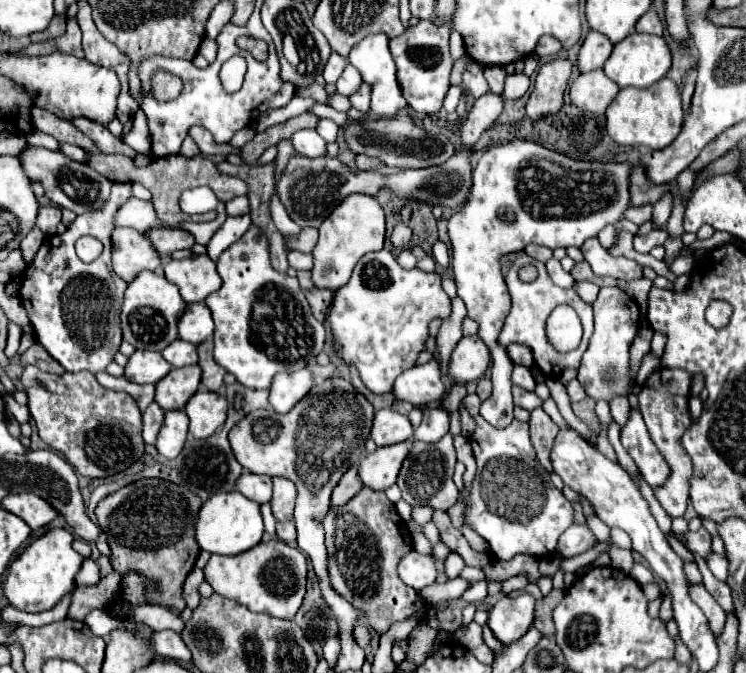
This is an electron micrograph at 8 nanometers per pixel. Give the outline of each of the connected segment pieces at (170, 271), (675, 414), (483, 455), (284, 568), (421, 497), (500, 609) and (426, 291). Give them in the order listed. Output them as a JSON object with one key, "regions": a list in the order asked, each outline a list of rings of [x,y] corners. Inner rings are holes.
{"regions":[[[[190,256],[184,260],[170,260],[164,266],[166,278],[178,286],[186,304],[204,302],[208,294],[220,288],[216,264],[206,256]]],[[[660,368],[656,370],[644,384],[642,392],[638,394],[639,409],[644,416],[646,428],[650,432],[652,442],[656,444],[658,452],[664,456],[664,460],[670,466],[670,478],[666,484],[658,486],[654,490],[656,500],[660,506],[672,516],[684,516],[686,504],[688,504],[688,486],[690,486],[690,474],[692,474],[692,464],[684,448],[680,446],[680,436],[684,430],[692,424],[690,412],[688,412],[688,396],[690,396],[690,374],[684,370],[672,370],[672,368]]],[[[482,416],[474,418],[476,430],[472,432],[472,452],[478,464],[476,478],[470,490],[470,506],[466,506],[466,524],[470,524],[490,546],[492,558],[510,560],[516,554],[532,554],[546,558],[554,554],[558,538],[574,522],[574,508],[560,490],[554,488],[550,474],[542,468],[530,442],[528,424],[514,420],[508,428],[500,430],[488,424]]],[[[268,540],[236,556],[214,554],[204,568],[204,574],[206,582],[216,594],[236,600],[252,612],[264,612],[274,618],[292,620],[306,592],[308,566],[306,556],[298,548],[292,548],[282,540]]],[[[446,434],[436,444],[414,442],[402,470],[398,474],[398,488],[402,490],[402,500],[410,506],[430,506],[434,510],[448,510],[458,502],[458,488],[452,482],[456,464],[456,452],[452,446],[452,434]]],[[[522,594],[518,598],[502,596],[490,610],[488,618],[488,626],[494,636],[504,644],[520,640],[534,622],[534,604],[536,600],[530,594]]],[[[386,250],[364,254],[354,266],[350,280],[334,292],[334,302],[330,306],[328,322],[334,332],[334,348],[346,364],[354,364],[360,372],[362,382],[374,392],[390,392],[398,374],[414,366],[420,352],[424,352],[424,340],[428,338],[428,322],[434,318],[446,320],[450,316],[450,298],[440,286],[438,274],[426,274],[422,270],[402,270],[396,258]]]]}

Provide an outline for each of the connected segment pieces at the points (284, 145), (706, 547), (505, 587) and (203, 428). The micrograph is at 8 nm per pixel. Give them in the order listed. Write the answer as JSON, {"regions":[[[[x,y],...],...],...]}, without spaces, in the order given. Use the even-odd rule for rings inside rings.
{"regions":[[[[284,140],[284,142],[280,142],[280,144],[278,144],[278,156],[276,156],[276,162],[278,162],[278,168],[276,168],[276,178],[278,178],[280,170],[284,170],[284,166],[286,166],[288,158],[290,158],[292,154],[294,154],[294,148],[292,148],[290,140]]],[[[702,528],[702,530],[698,530],[698,532],[688,532],[688,536],[686,536],[686,546],[706,558],[708,552],[712,550],[712,548],[710,548],[710,534],[708,534],[708,530]]],[[[526,575],[514,576],[508,580],[502,582],[502,591],[504,594],[509,594],[515,590],[523,590],[528,584]]],[[[198,390],[186,404],[184,412],[190,418],[190,434],[194,438],[208,438],[214,434],[222,422],[226,422],[228,412],[228,400],[222,394]]]]}

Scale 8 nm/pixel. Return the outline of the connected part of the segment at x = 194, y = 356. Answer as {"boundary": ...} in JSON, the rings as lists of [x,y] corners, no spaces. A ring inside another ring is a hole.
{"boundary":[[[174,340],[168,348],[164,348],[162,356],[174,366],[174,368],[184,368],[190,364],[198,364],[198,350],[194,344],[186,340]]]}

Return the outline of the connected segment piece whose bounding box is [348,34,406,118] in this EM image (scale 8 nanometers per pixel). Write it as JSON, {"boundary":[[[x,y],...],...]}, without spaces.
{"boundary":[[[372,34],[372,36],[364,38],[362,42],[358,42],[352,48],[348,60],[362,74],[364,82],[370,86],[370,90],[372,90],[372,112],[376,116],[388,118],[388,116],[398,114],[406,106],[406,100],[402,96],[402,90],[400,90],[400,84],[396,80],[396,66],[394,66],[390,48],[388,48],[388,38],[384,34]]]}

